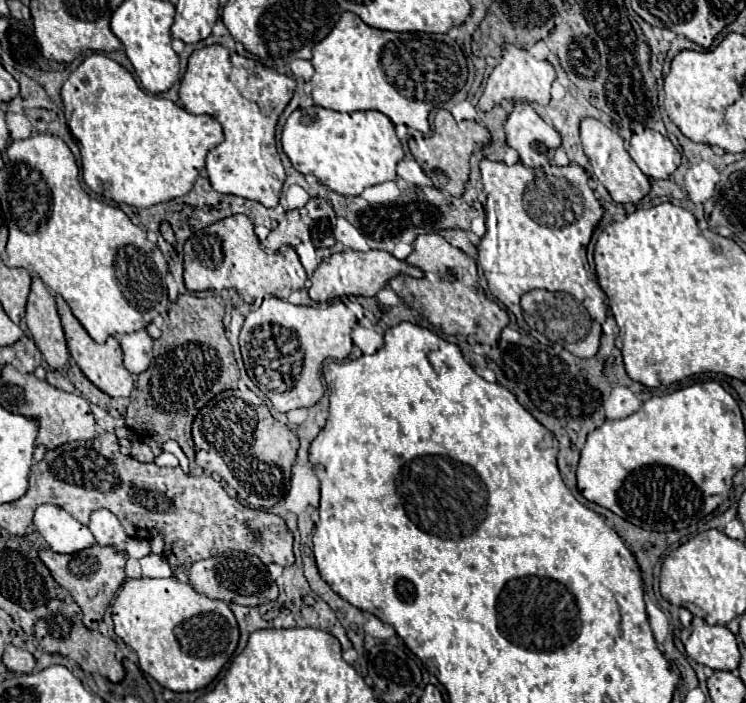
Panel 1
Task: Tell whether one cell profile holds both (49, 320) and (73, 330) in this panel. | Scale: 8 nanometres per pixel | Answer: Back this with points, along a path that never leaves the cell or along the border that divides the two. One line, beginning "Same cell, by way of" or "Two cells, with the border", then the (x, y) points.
Two cells, with the border (54, 294), (56, 308), (64, 329), (67, 347), (70, 353), (71, 363)

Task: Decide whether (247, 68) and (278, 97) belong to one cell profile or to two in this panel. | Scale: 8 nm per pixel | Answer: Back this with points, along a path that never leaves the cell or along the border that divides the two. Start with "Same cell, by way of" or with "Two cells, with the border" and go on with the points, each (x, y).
Same cell, by way of (279, 86)

